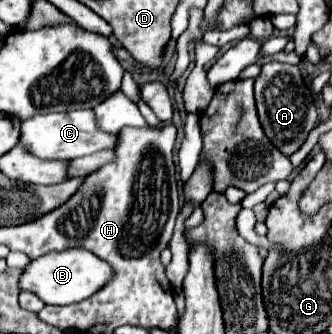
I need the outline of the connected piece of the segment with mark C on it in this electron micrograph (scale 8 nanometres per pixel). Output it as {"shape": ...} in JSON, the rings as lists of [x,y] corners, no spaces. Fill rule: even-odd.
{"shape":[[[92,109],[36,115],[32,119],[22,121],[20,131],[20,143],[42,159],[76,159],[102,149],[114,149],[118,143],[118,135],[110,135],[98,127]]]}

